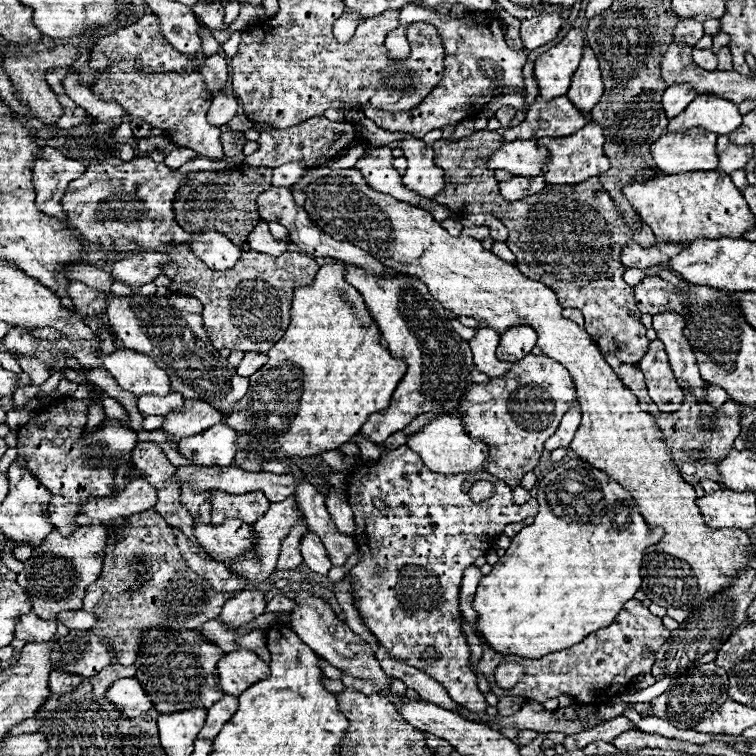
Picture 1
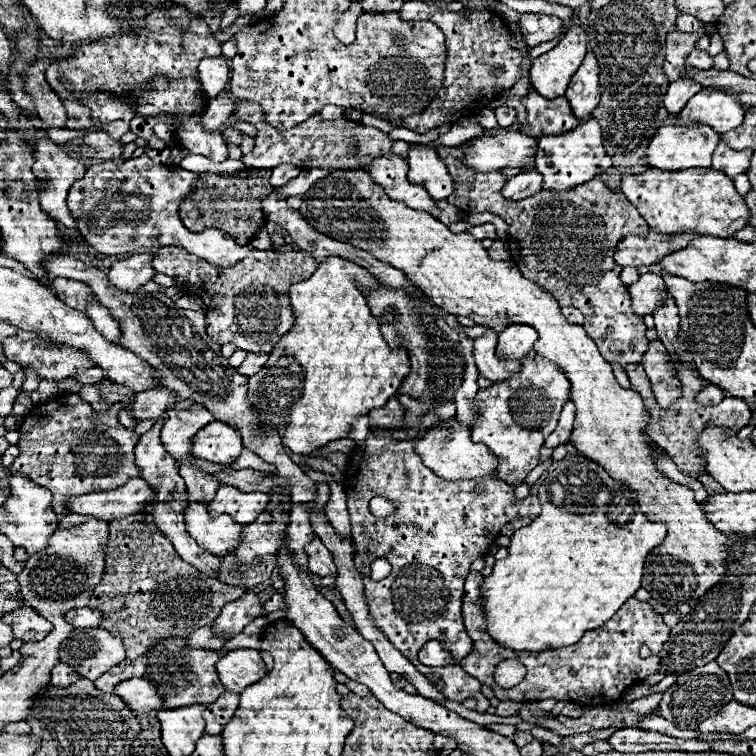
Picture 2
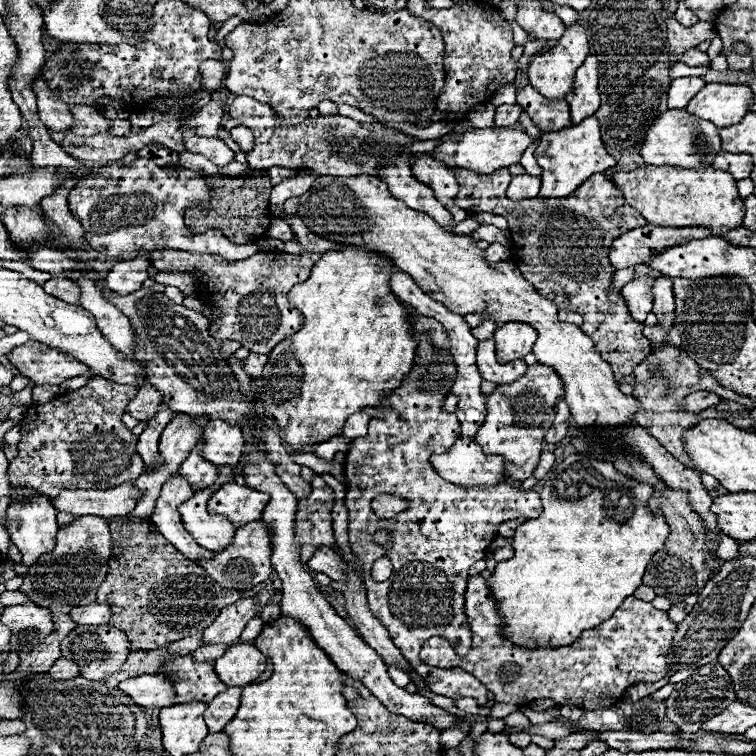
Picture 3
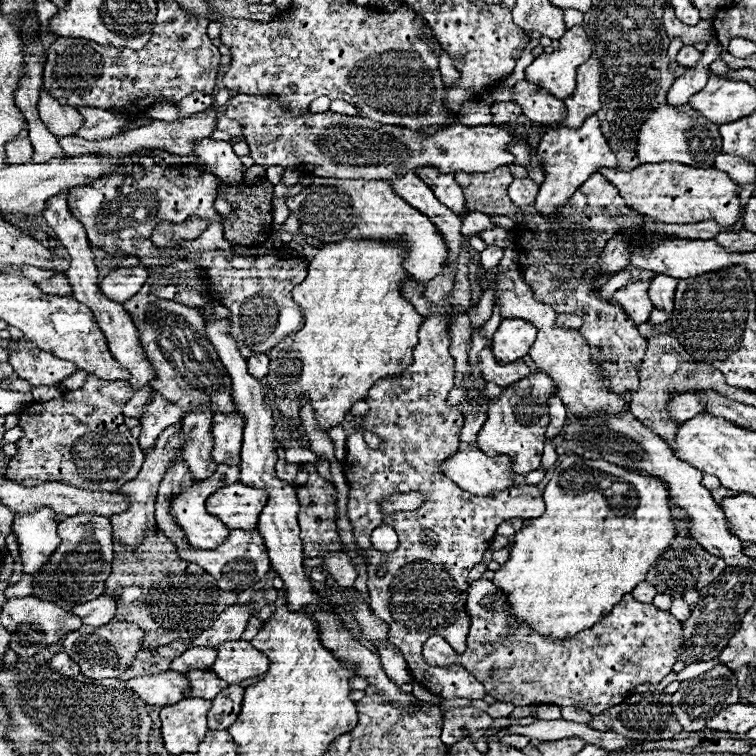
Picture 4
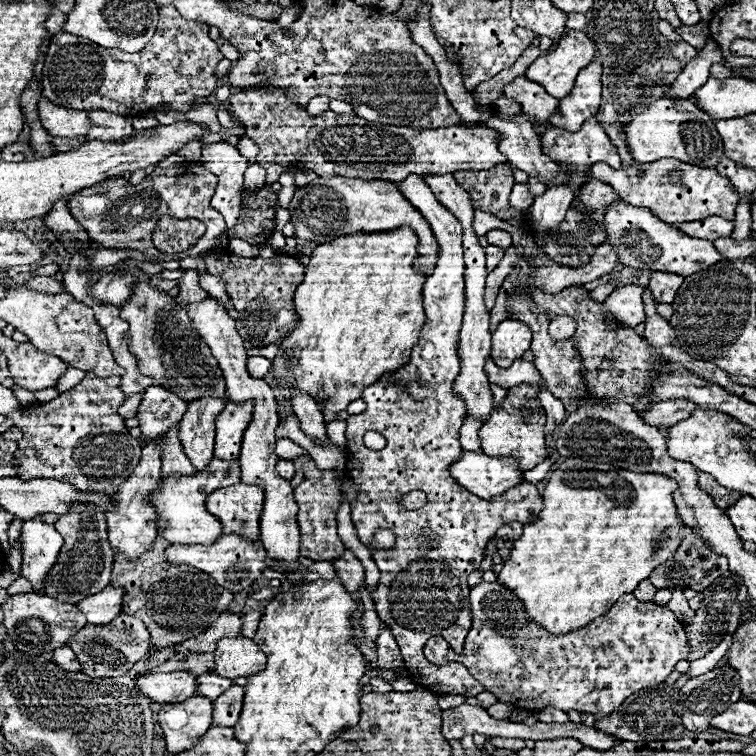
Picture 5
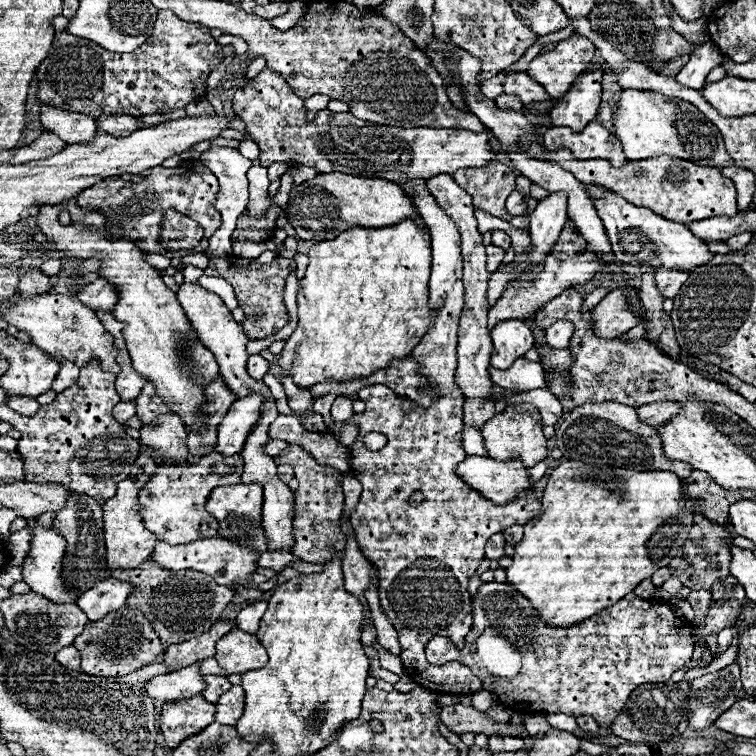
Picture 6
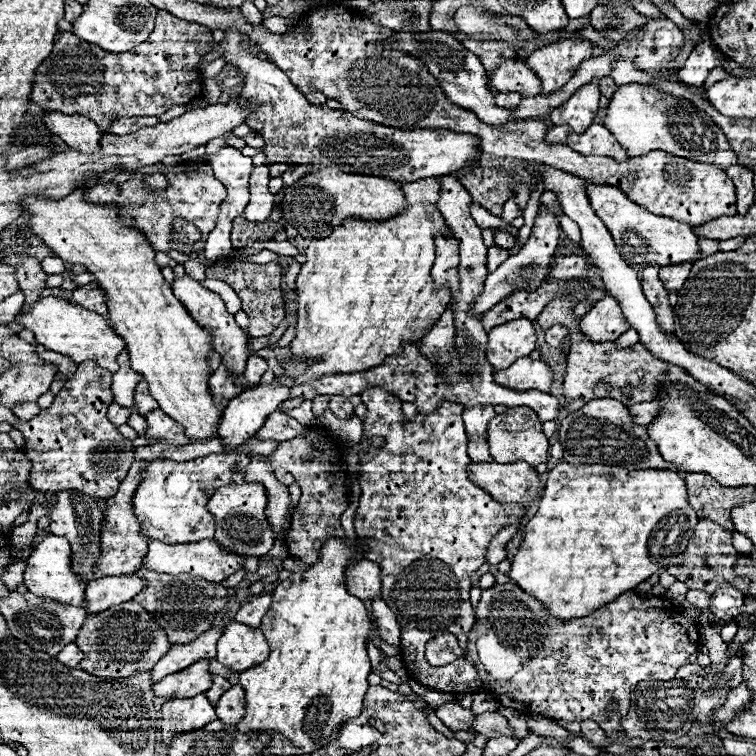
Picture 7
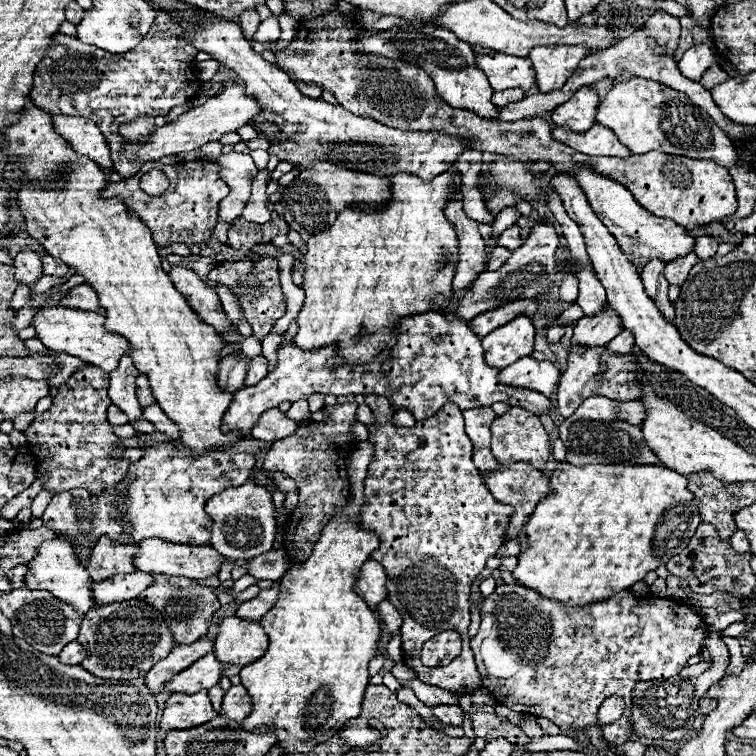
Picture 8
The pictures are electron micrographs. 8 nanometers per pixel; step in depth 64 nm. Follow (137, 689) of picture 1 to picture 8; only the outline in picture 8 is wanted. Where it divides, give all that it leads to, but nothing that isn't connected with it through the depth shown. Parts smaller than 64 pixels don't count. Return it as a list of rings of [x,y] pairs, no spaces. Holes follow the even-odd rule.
[[[210,652],[208,656],[196,660],[186,670],[172,676],[162,686],[162,692],[166,690],[170,694],[196,694],[200,690],[208,690],[220,680],[222,668],[224,668],[224,664],[216,660],[214,652]]]

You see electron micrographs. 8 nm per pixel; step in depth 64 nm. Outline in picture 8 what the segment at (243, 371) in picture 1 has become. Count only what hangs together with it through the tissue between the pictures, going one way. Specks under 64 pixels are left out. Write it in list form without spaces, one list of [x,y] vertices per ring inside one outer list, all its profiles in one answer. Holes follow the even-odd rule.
[[[264,356],[252,358],[252,360],[250,360],[250,366],[248,366],[248,374],[246,374],[244,386],[258,384],[266,374],[268,374],[268,362],[266,362],[266,358],[264,358]]]

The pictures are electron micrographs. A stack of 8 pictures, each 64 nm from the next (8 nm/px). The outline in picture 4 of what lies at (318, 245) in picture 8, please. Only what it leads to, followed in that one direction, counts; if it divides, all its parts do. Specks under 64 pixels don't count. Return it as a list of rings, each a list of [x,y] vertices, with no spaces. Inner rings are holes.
[[[342,240],[318,250],[310,260],[308,278],[292,290],[294,302],[304,312],[304,328],[270,350],[270,364],[266,382],[262,382],[274,398],[266,398],[266,404],[278,412],[284,428],[290,430],[290,438],[304,436],[300,410],[304,406],[314,408],[318,430],[330,432],[344,422],[350,408],[368,398],[368,390],[382,378],[394,378],[412,364],[412,350],[418,344],[418,328],[422,316],[414,306],[402,298],[400,284],[408,278],[402,268],[406,248],[402,244],[384,244],[376,240]]]

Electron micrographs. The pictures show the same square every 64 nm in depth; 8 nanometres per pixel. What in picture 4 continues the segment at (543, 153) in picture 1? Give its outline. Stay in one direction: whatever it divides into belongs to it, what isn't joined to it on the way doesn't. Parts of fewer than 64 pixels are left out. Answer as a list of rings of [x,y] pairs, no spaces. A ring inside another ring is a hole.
[[[238,94],[232,96],[228,106],[226,106],[226,116],[236,120],[238,124],[242,124],[244,128],[244,136],[246,142],[250,146],[250,156],[254,158],[256,166],[284,166],[284,168],[294,168],[294,166],[304,166],[310,164],[306,168],[312,168],[316,172],[316,176],[324,176],[324,178],[364,178],[364,180],[392,180],[398,174],[394,170],[418,170],[422,166],[434,166],[440,168],[442,172],[458,172],[458,170],[466,170],[466,172],[492,172],[492,168],[500,168],[500,166],[508,166],[514,162],[514,156],[508,152],[508,146],[516,144],[516,136],[502,126],[462,126],[462,124],[454,124],[448,126],[442,132],[424,136],[418,132],[412,132],[408,128],[400,128],[400,126],[388,126],[388,124],[380,124],[380,122],[372,122],[360,116],[344,116],[344,114],[334,114],[334,112],[324,112],[320,116],[316,114],[306,114],[300,118],[292,118],[278,100],[274,98],[264,98],[264,96],[246,96],[246,94]],[[338,126],[338,132],[328,132],[328,128]],[[400,164],[400,166],[394,166]]]

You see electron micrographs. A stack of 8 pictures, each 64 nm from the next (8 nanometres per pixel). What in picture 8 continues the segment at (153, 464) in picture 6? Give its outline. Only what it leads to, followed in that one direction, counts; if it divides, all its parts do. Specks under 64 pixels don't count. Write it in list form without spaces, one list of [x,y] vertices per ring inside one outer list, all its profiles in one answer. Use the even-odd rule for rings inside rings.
[[[100,536],[96,548],[94,548],[94,554],[90,558],[90,576],[92,580],[104,580],[108,576],[114,576],[114,574],[132,574],[136,572],[138,568],[134,566],[134,556],[138,554],[138,548],[140,548],[140,542],[132,542],[130,538],[120,538],[120,544],[116,544],[116,540],[108,538],[108,536]]]

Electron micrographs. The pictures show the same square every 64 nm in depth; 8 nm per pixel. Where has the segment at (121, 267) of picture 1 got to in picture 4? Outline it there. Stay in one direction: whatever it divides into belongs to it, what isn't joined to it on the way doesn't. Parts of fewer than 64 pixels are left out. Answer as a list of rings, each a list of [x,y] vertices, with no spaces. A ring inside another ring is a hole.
[[[142,264],[132,268],[114,268],[100,282],[100,290],[110,300],[120,302],[120,300],[126,300],[128,296],[134,296],[144,286],[146,278],[148,278],[148,272]]]

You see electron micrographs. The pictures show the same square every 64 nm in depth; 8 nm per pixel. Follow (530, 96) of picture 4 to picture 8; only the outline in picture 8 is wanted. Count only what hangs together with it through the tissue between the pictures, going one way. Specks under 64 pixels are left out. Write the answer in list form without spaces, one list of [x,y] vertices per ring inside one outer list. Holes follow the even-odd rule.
[[[510,54],[478,56],[478,68],[486,72],[494,92],[508,88],[520,88],[524,92],[530,92],[532,88],[536,88],[536,74],[528,58]]]

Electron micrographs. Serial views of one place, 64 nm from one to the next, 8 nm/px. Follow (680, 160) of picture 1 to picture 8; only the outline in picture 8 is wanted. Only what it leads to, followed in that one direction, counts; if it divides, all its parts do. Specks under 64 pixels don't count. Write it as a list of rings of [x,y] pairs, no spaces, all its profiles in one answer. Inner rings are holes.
[[[632,78],[626,82],[614,82],[614,88],[598,106],[596,122],[610,128],[632,154],[660,150],[696,160],[712,160],[724,168],[732,168],[738,162],[732,140],[722,132],[722,128],[716,126],[708,112],[704,112],[702,118],[702,108],[688,96],[654,80]]]

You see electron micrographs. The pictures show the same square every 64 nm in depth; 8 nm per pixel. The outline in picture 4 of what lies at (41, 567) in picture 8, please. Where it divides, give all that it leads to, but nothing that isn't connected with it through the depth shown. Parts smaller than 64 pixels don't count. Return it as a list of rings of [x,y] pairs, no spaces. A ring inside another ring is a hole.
[[[40,508],[32,514],[14,512],[12,532],[18,540],[24,574],[36,574],[60,544],[56,534],[58,522],[54,516],[56,514],[50,508]]]

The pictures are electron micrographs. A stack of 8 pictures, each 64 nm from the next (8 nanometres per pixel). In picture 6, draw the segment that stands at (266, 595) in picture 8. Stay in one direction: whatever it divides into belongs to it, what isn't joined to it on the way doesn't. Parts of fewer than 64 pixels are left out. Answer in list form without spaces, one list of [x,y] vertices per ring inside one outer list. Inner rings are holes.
[[[254,602],[254,604],[248,604],[246,608],[242,608],[240,614],[238,614],[238,618],[236,618],[238,628],[244,630],[244,632],[248,632],[248,634],[256,634],[260,616],[264,616],[266,608],[268,608],[266,602]]]

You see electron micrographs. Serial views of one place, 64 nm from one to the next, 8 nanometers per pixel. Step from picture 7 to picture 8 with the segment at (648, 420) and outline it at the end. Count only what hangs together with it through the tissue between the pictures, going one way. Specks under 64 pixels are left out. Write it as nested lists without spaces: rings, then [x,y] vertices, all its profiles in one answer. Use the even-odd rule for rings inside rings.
[[[618,402],[618,416],[628,420],[628,424],[642,426],[646,418],[646,406],[642,402]]]

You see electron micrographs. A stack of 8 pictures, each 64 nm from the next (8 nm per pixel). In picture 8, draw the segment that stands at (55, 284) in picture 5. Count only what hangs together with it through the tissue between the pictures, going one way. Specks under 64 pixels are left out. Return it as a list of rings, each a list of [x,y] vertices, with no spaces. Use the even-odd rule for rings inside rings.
[[[20,252],[16,256],[14,268],[16,268],[16,280],[20,284],[26,284],[30,288],[30,294],[34,296],[34,284],[42,278],[40,256],[34,252]]]

